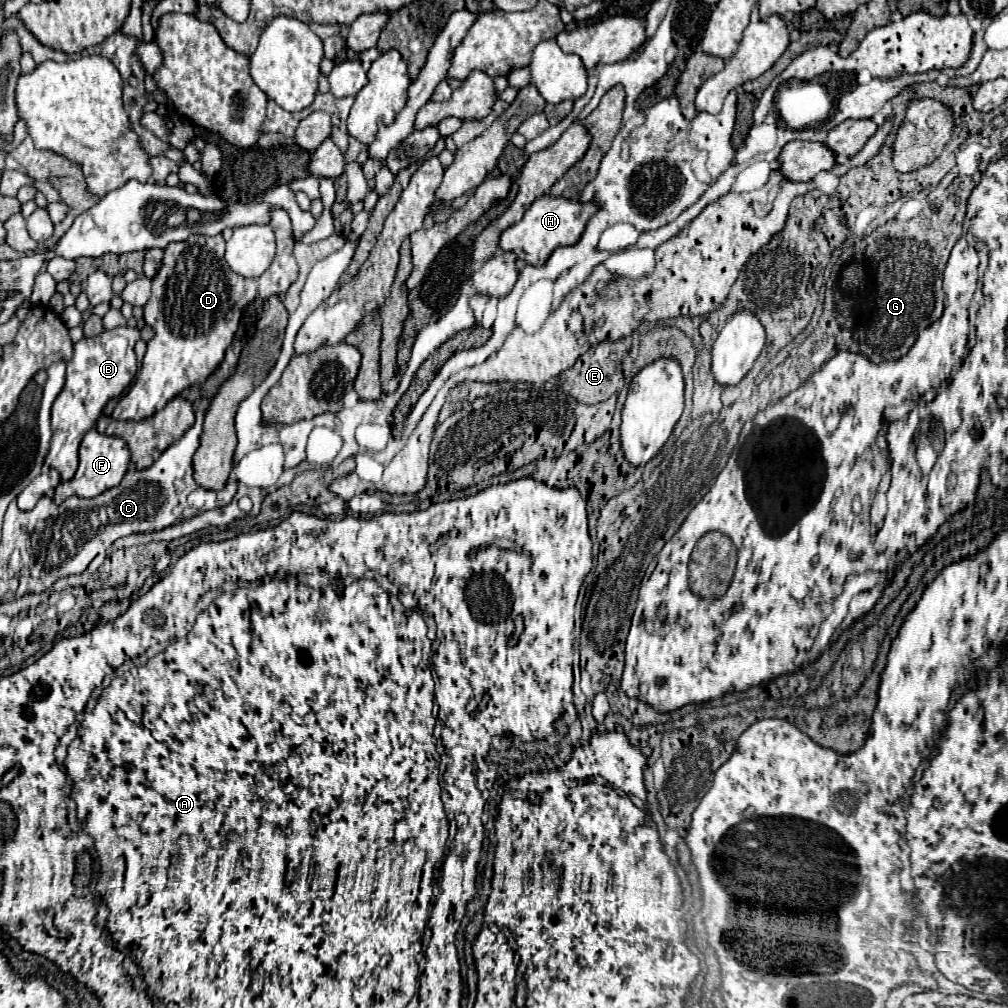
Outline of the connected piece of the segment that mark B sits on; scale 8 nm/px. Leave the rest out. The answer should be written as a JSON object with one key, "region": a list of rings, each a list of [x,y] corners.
{"region":[[[117,327],[113,331],[103,331],[97,337],[81,339],[75,343],[75,353],[67,361],[67,379],[63,391],[57,395],[51,407],[51,447],[45,457],[45,465],[57,469],[63,481],[69,481],[77,471],[77,449],[83,435],[95,427],[105,403],[119,397],[133,381],[137,373],[137,361],[133,345],[139,339],[139,331],[131,327]]]}

